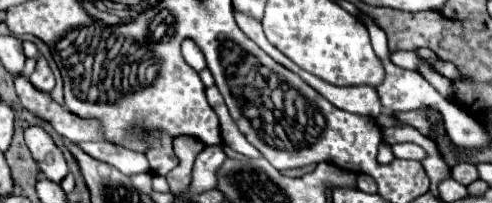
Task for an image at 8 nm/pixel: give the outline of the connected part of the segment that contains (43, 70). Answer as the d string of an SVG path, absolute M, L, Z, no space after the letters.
M40 55L36 59L36 69L34 73L28 77L30 83L36 87L36 89L42 89L46 93L50 93L54 89L54 75L52 75L52 69L48 67L48 61Z

